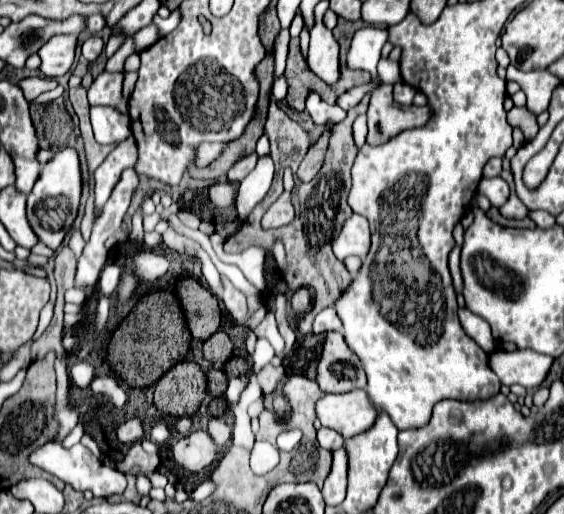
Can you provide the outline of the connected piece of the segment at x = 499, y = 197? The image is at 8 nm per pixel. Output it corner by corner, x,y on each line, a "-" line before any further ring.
484,178
478,186
478,190
490,200
492,203
504,204
508,200
508,194
510,194
510,188
506,184
506,180
502,178

